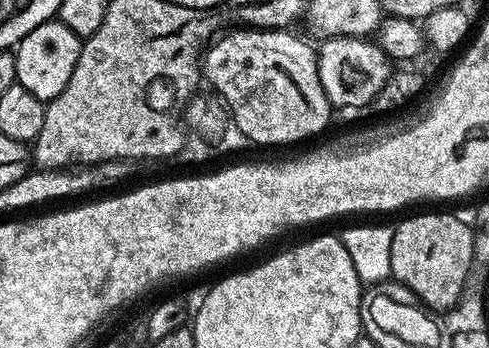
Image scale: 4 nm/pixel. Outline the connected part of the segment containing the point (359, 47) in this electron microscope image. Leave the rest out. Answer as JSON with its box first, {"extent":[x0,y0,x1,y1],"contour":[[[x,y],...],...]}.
{"extent":[317,38,392,109],"contour":[[[325,38],[319,43],[317,58],[321,84],[335,109],[369,107],[392,73],[384,50],[375,41],[363,38]]]}

